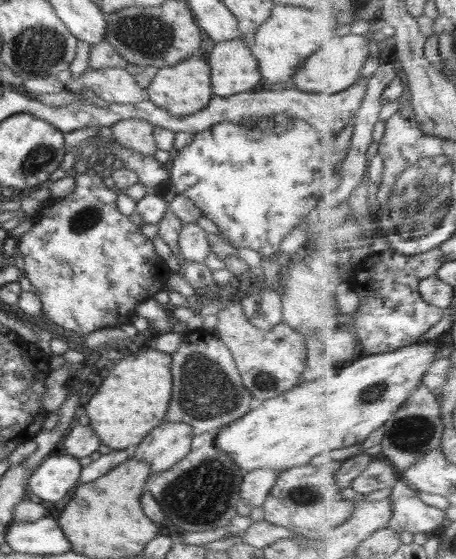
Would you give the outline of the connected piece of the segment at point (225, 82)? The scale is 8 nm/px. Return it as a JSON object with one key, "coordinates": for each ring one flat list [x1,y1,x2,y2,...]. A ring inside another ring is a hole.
{"coordinates":[[243,39,216,43,204,58,211,69,212,91,220,97,253,91,262,82,256,58,250,55]]}

